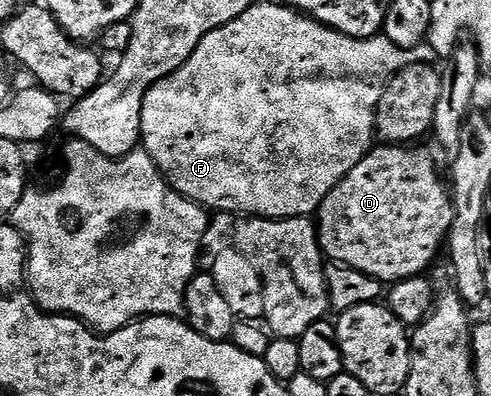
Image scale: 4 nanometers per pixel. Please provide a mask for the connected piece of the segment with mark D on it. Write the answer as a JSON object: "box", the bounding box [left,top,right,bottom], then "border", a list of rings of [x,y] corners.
{"box":[318,144,454,284],"border":[[[380,144],[369,150],[368,154],[354,169],[347,174],[342,181],[326,196],[326,200],[320,205],[318,211],[318,233],[320,235],[320,249],[325,259],[336,264],[343,264],[354,268],[363,274],[369,274],[376,278],[381,284],[391,284],[401,282],[407,278],[418,278],[425,273],[424,269],[436,258],[436,253],[441,253],[445,245],[448,230],[454,220],[454,208],[452,207],[452,196],[449,187],[440,179],[440,170],[436,167],[436,162],[424,150],[419,150],[416,144]]]}

